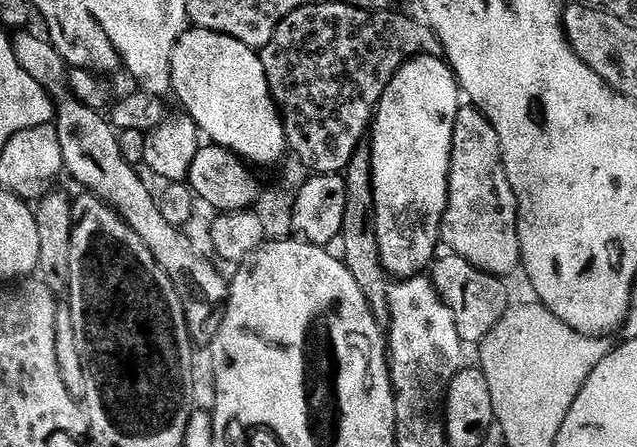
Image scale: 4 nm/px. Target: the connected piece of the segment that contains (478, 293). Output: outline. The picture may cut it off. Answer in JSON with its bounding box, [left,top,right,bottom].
[428,250,512,344]

